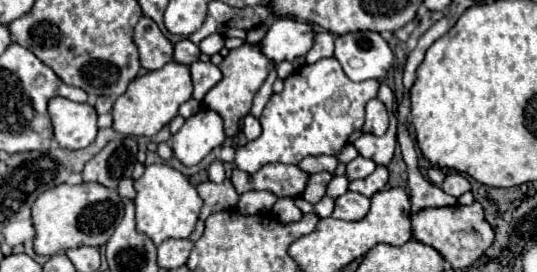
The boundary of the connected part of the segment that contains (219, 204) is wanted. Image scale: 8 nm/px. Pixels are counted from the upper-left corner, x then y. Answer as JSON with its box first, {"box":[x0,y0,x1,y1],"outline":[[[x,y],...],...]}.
{"box":[197,179,239,221],"outline":[[[225,179],[225,183],[219,183],[219,185],[211,183],[211,181],[201,183],[201,185],[197,185],[197,193],[203,199],[203,209],[199,215],[201,221],[205,221],[211,213],[235,209],[239,203],[239,195],[233,189],[229,179]]]}

